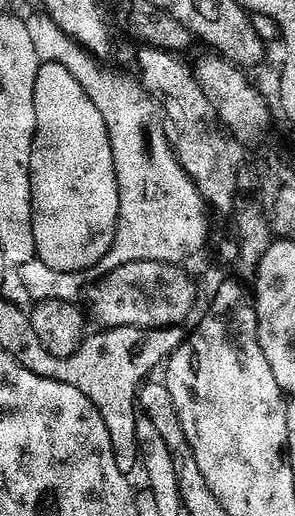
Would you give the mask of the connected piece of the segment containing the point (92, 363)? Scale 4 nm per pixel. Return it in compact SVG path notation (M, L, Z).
M111 326L92 337L86 337L80 348L66 356L53 356L45 366L38 367L38 373L45 378L53 378L59 382L71 384L79 388L100 408L105 417L105 422L111 432L113 447L116 448L117 463L120 470L131 474L141 464L141 443L137 437L137 400L143 380L157 367L162 367L172 355L188 340L189 334L185 328L174 326L170 328L141 328L137 326Z

